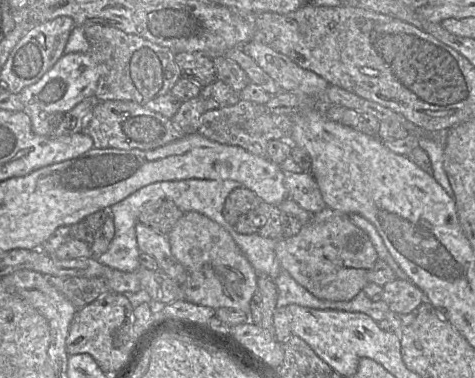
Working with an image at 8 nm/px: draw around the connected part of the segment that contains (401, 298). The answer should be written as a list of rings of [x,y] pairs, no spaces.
[[[396,278],[385,284],[383,290],[382,301],[395,313],[413,313],[427,301],[424,293],[410,280]]]

